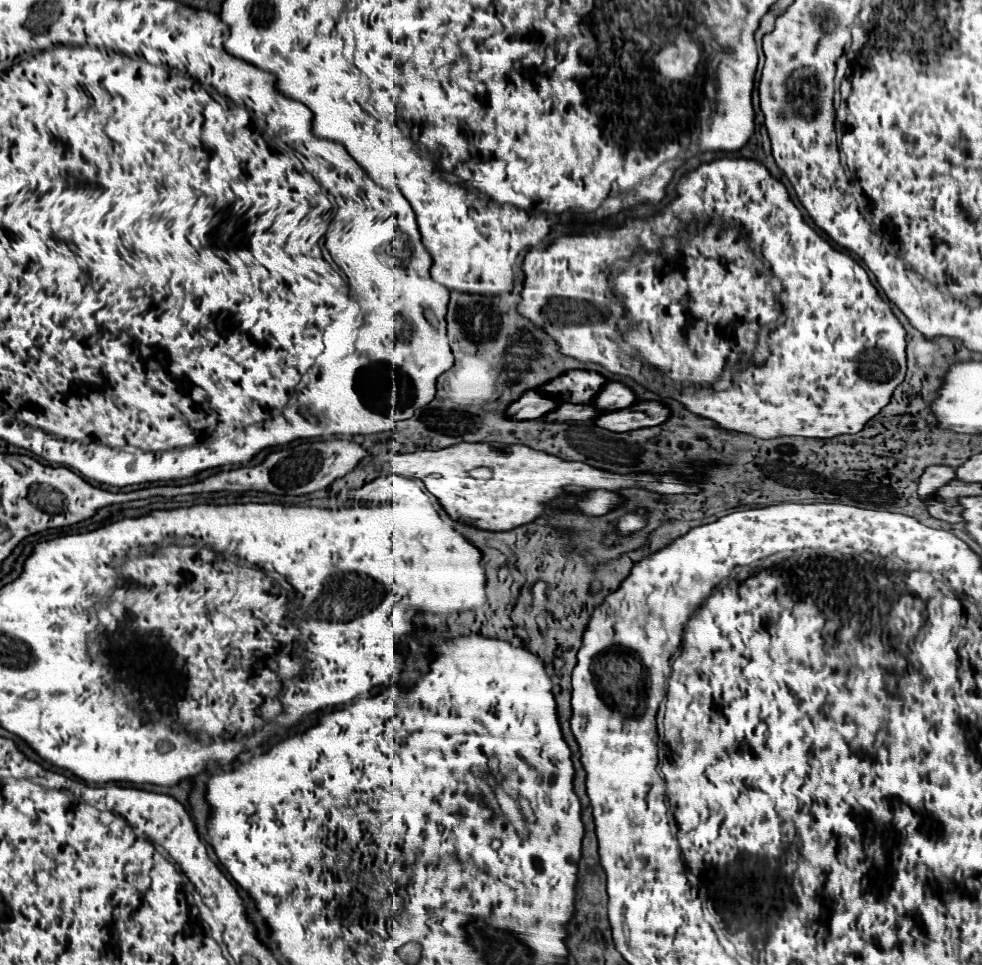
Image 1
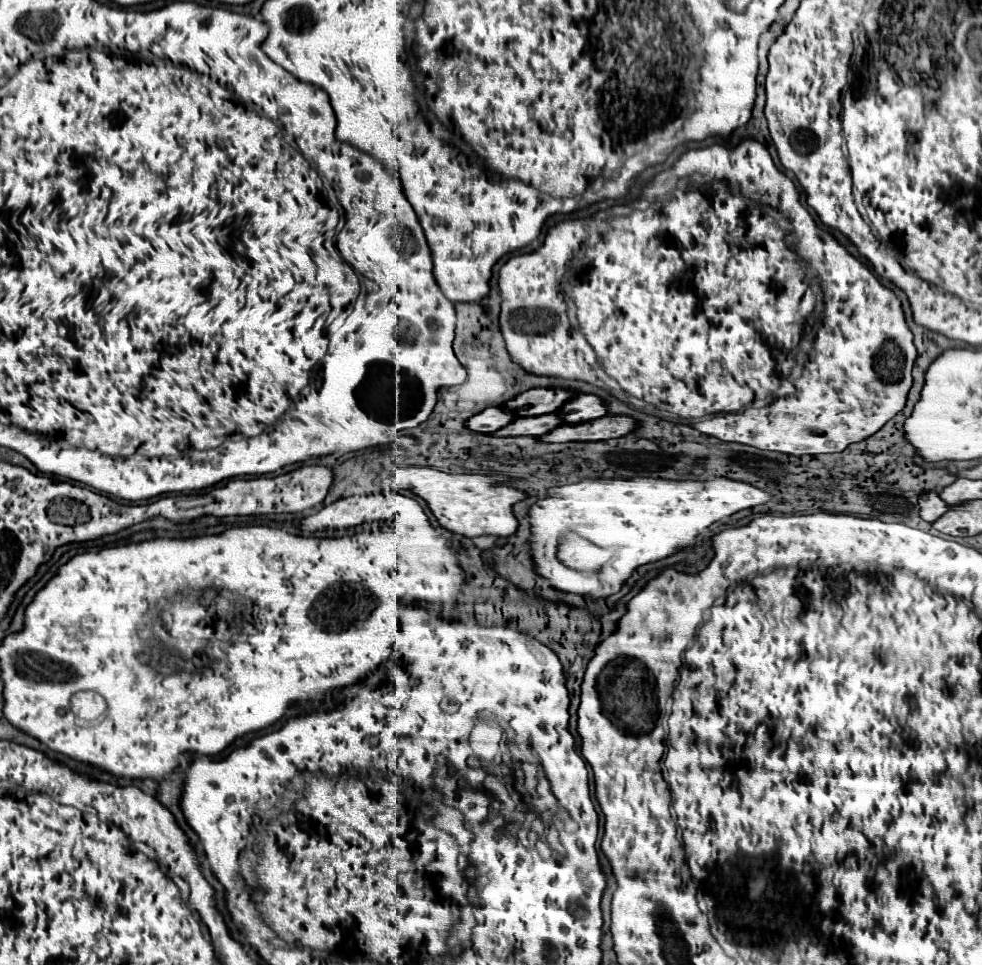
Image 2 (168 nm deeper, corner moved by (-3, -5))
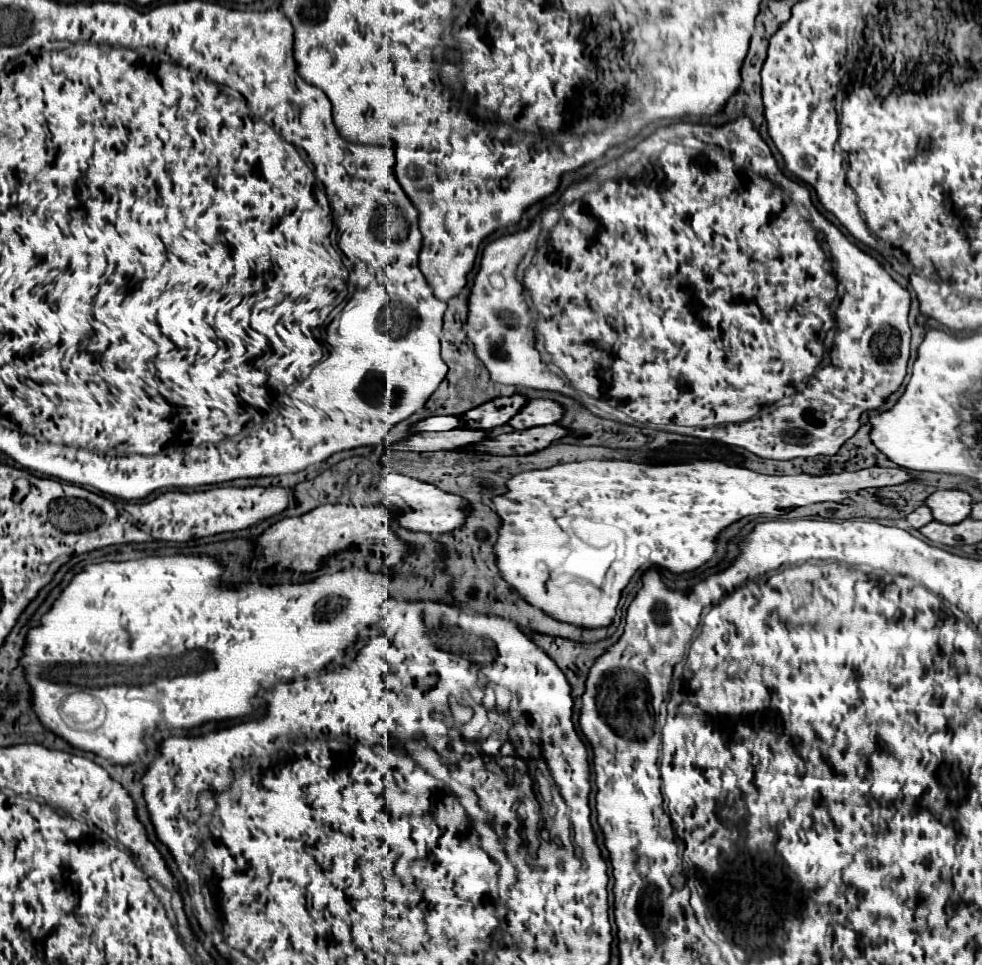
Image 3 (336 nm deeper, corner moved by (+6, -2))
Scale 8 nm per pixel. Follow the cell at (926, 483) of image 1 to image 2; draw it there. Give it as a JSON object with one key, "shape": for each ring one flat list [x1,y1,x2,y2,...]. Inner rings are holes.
{"shape":[[927,491,919,495,919,507,921,507,921,517,929,523,933,523,935,519,939,519,949,507,947,503,939,497,937,491]]}

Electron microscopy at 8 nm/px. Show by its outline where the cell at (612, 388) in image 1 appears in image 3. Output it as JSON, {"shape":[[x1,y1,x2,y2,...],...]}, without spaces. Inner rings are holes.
{"shape":[[528,400,518,414,510,418,510,426,514,430,526,430,534,426,546,426,554,424,562,418,564,410,554,400]]}

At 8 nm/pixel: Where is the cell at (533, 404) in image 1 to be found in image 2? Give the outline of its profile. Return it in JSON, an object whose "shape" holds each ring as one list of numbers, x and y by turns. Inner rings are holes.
{"shape":[[489,407,485,411,481,411,479,415,473,415,467,425,479,433,495,433,499,427,503,429,503,425,509,425,511,421,515,421,513,413,505,407]]}

